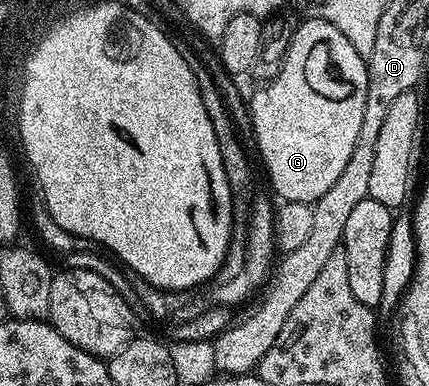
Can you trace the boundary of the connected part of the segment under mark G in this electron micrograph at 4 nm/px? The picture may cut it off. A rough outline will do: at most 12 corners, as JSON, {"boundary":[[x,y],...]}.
{"boundary":[[299,21],[250,98],[265,177],[313,204],[360,136],[366,59]]}

